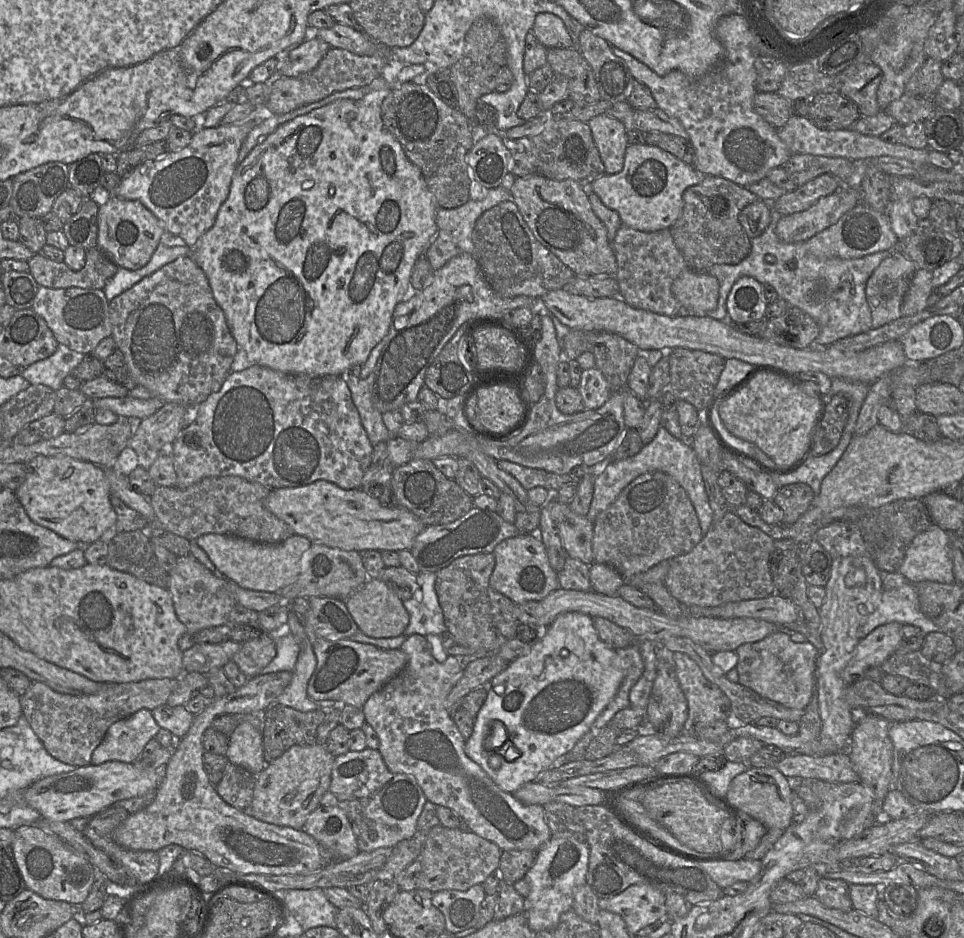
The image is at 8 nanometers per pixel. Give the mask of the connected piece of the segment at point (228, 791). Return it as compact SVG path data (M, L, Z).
M230 763L215 788L226 803L239 810L246 810L253 800L256 776Z

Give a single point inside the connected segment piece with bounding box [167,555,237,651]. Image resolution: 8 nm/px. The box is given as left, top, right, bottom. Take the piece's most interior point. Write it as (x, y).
(201, 599)

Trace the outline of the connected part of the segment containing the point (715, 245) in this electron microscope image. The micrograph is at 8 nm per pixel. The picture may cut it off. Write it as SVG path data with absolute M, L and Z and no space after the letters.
M705 176L699 185L687 188L682 213L669 229L688 268L707 272L715 265L736 265L744 260L751 252L751 239L739 223L739 214L758 200L747 188L716 176Z

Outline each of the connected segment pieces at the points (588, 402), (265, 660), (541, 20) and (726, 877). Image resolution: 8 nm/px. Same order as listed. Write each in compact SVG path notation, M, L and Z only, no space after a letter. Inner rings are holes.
M596 367L582 371L578 390L582 396L585 410L596 410L602 407L613 391L601 371Z
M264 632L258 638L241 643L232 660L247 677L252 678L260 675L276 653L274 640L268 632Z
M544 12L537 14L532 27L532 33L547 49L576 47L564 22L552 13Z
M739 859L712 862L697 862L709 874L711 879L721 888L735 882L751 881L761 869L761 860Z

